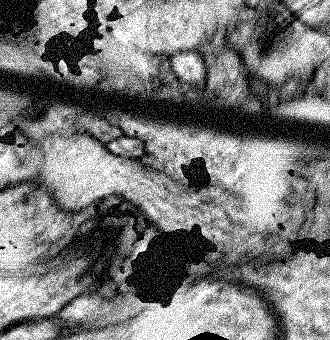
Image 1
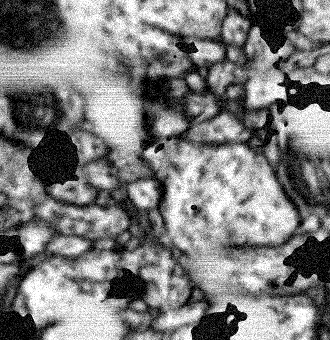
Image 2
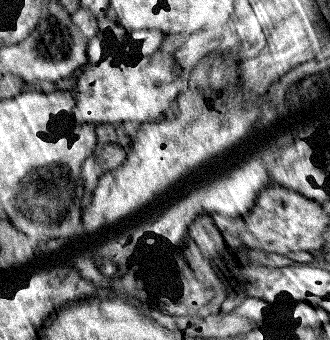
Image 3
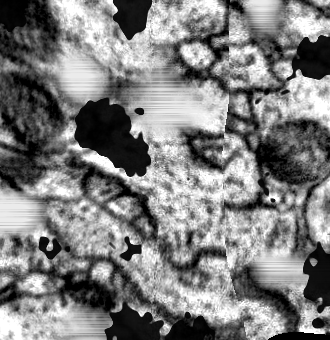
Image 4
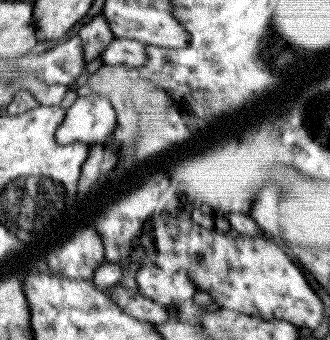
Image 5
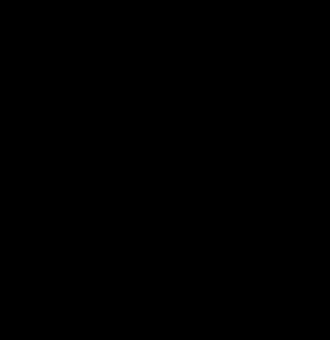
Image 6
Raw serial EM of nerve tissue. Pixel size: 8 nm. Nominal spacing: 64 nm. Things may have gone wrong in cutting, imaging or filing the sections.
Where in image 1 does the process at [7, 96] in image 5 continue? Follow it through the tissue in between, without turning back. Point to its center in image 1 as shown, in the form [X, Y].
[276, 38]

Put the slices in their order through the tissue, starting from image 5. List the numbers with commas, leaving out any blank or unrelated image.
5, 2, 4, 1, 3

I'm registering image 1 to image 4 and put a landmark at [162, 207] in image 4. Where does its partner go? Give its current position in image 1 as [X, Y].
[162, 154]

